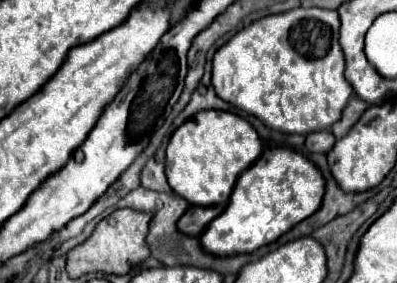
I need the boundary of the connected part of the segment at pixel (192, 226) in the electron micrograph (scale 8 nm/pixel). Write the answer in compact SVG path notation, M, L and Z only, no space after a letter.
M191 207L183 217L181 221L177 223L177 227L181 229L181 233L185 235L195 235L199 237L205 227L217 217L223 213L223 207Z

